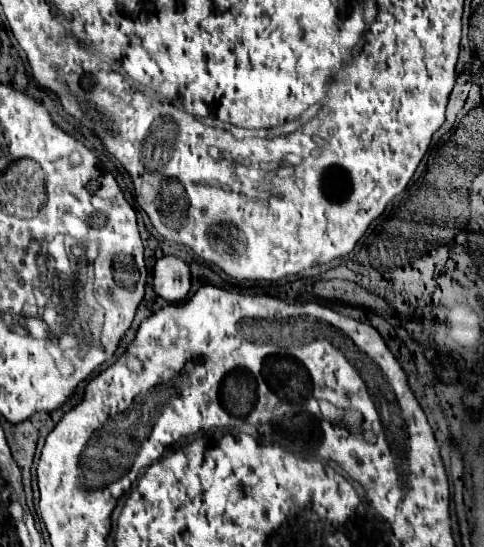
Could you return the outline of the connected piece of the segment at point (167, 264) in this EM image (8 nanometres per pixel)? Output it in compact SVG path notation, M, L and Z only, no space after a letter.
M163 256L155 262L153 274L155 274L153 286L157 294L163 296L165 300L175 302L187 296L191 288L191 270L187 262L175 256Z

